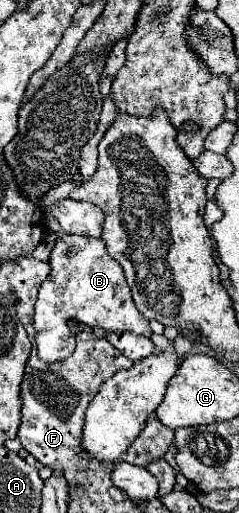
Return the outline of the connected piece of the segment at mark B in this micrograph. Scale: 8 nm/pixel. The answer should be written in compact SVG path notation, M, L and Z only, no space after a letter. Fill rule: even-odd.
M66 234L56 240L56 248L50 254L50 266L52 272L42 282L34 312L40 360L56 362L68 358L74 352L74 336L68 328L68 318L76 318L78 322L88 326L98 326L106 332L128 330L140 336L152 334L148 320L132 302L122 266L114 258L110 258L102 240Z

